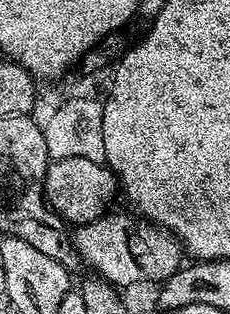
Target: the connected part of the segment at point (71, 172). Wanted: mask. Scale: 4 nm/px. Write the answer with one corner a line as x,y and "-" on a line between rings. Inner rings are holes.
81,157
70,159
58,159
49,161
48,171
44,177
44,201
48,203
48,209
53,210
56,215
63,218
69,227
75,228
82,224
90,224
92,220
98,220
109,213
112,201
118,198
118,183
112,169
104,162
95,162

